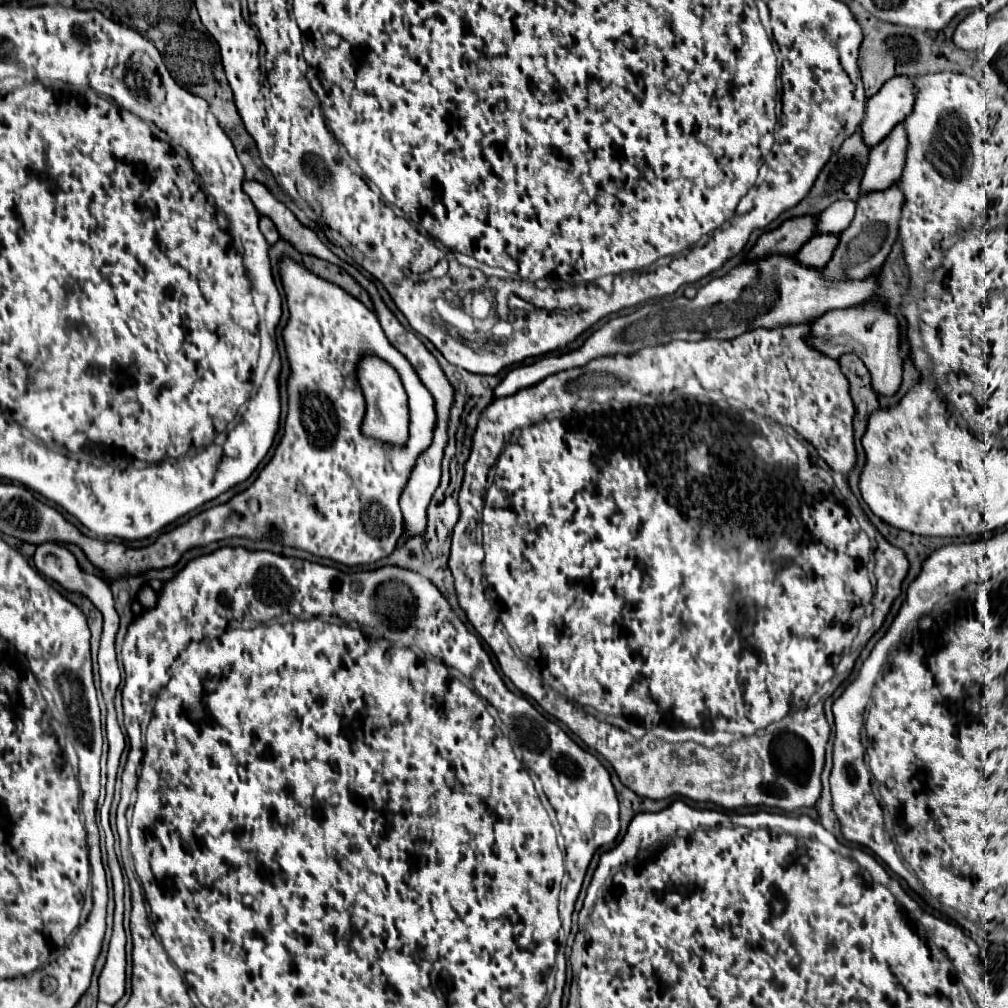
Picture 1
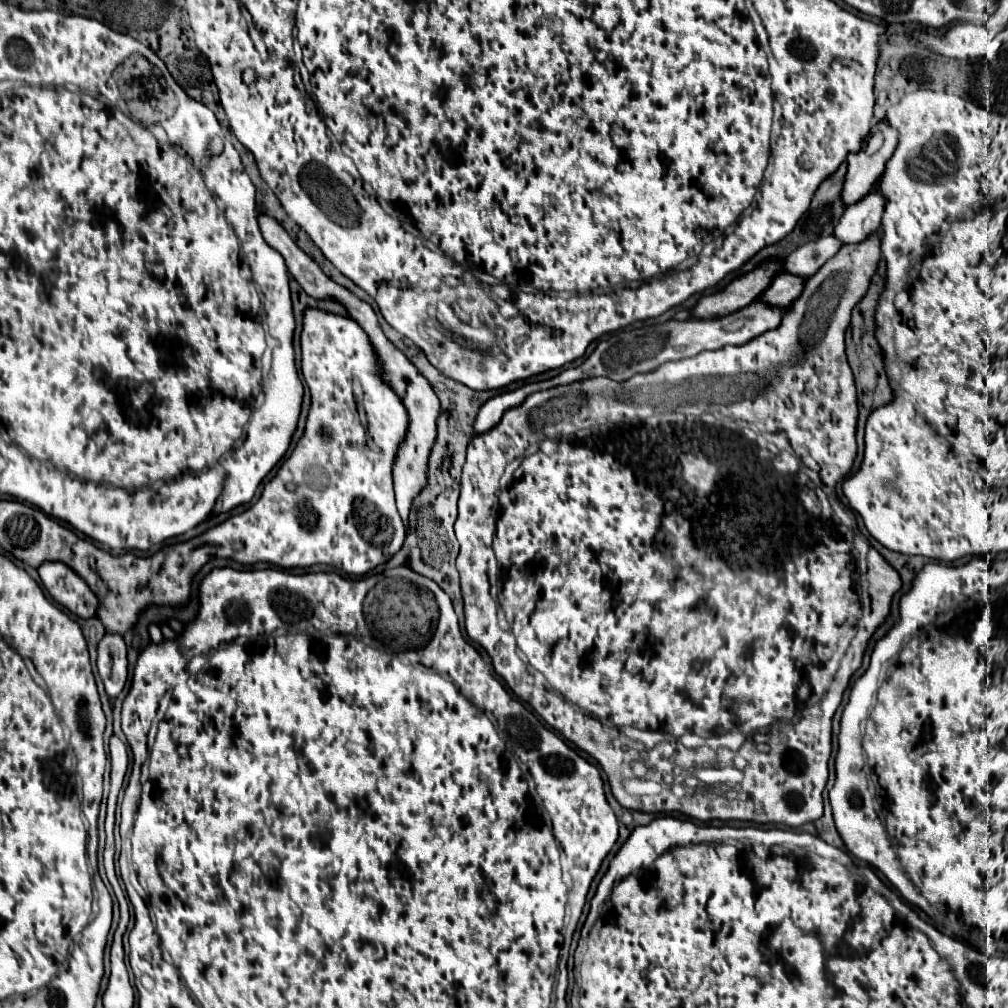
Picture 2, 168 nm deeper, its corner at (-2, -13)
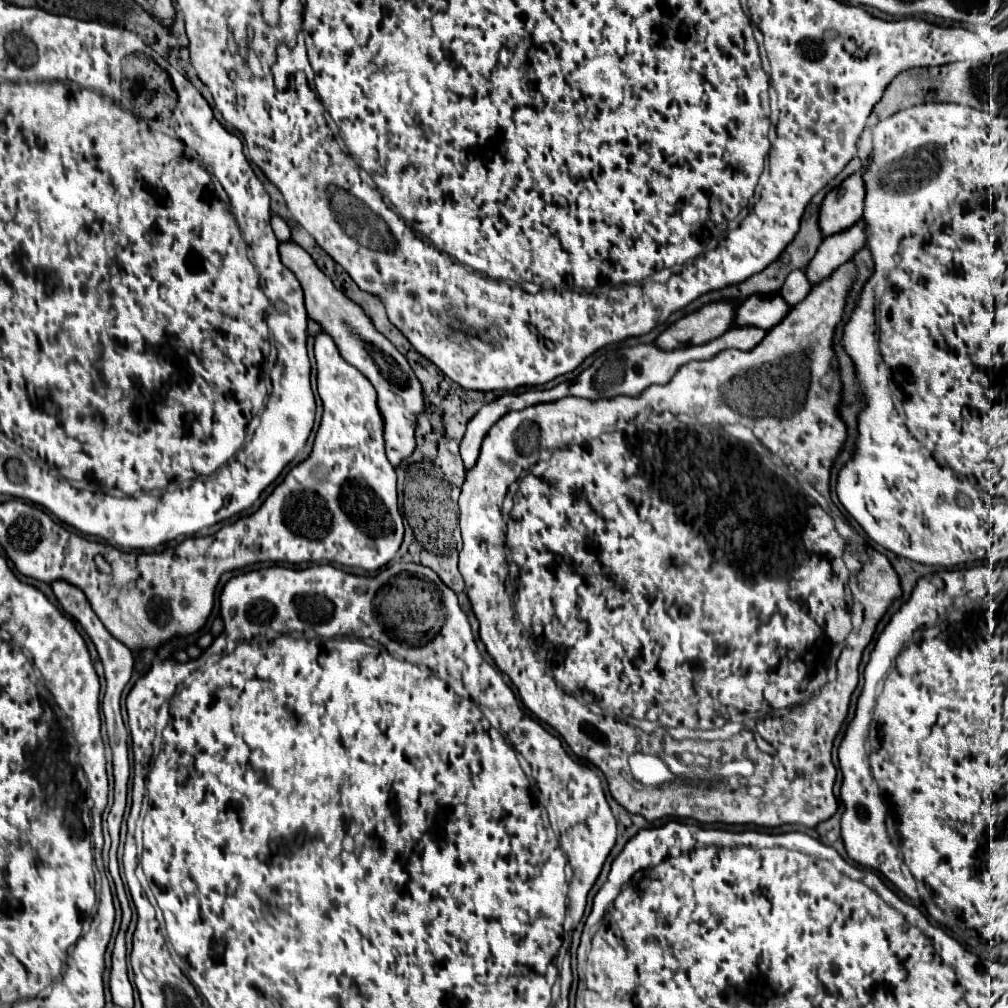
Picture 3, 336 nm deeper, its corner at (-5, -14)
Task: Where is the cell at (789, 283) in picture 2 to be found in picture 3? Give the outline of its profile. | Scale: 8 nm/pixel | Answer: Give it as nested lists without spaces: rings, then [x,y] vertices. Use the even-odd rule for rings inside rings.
[[[780,294],[752,296],[738,304],[736,314],[734,314],[734,326],[736,324],[756,324],[756,328],[770,330],[788,314],[788,310],[790,308]]]

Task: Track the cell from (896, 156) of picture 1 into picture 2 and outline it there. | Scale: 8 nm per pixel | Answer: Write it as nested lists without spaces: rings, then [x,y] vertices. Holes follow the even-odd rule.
[[[875,185],[875,189],[869,191],[869,195],[865,195],[863,199],[845,209],[845,215],[835,227],[835,235],[843,243],[863,241],[867,235],[875,233],[881,227],[885,203],[887,203],[885,195],[881,193],[879,185]]]

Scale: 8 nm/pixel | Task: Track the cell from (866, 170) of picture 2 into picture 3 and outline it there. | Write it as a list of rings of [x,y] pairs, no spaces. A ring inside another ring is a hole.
[[[856,172],[854,176],[846,178],[838,190],[828,192],[824,204],[820,206],[820,232],[826,236],[840,234],[852,228],[864,210],[864,182],[862,174]]]

